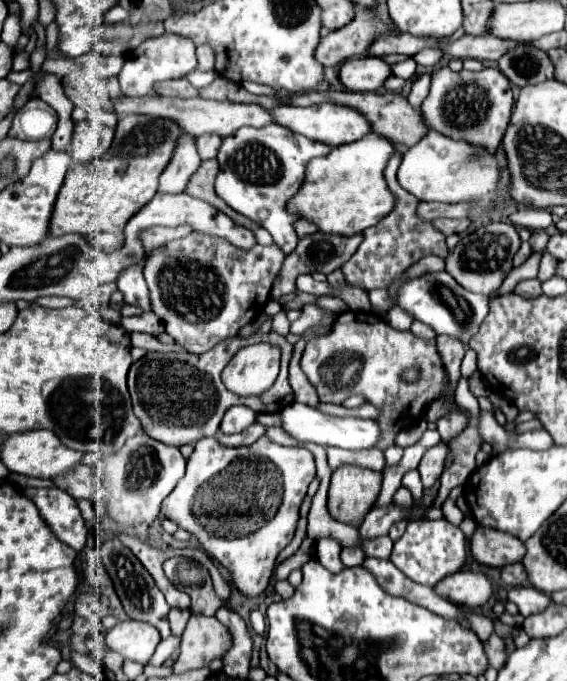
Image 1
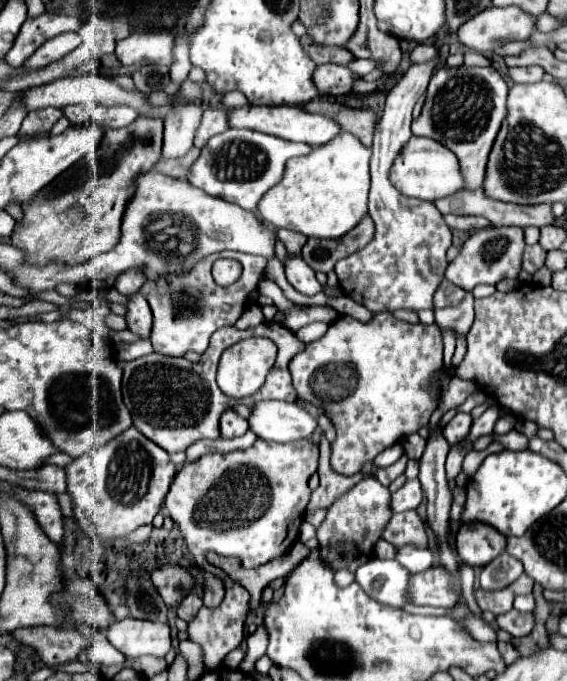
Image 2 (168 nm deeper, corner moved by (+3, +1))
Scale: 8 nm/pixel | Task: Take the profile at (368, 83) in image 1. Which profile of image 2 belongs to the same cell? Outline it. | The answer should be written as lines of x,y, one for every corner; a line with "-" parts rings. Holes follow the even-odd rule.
335,63
319,65
313,77
321,95
345,95
353,89
353,83
361,79
347,65
335,65

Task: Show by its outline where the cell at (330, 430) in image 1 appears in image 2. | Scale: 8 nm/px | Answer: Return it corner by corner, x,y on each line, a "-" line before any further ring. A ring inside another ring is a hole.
261,401
253,405
249,429
265,441
293,443
309,439
319,429
319,423
309,411
305,411
297,403

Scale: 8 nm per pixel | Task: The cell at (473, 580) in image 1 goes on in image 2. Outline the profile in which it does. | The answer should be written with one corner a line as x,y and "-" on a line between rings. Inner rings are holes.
439,565
411,577
409,597
415,605
431,607
453,607
459,603
459,593
451,585
451,573
445,573

